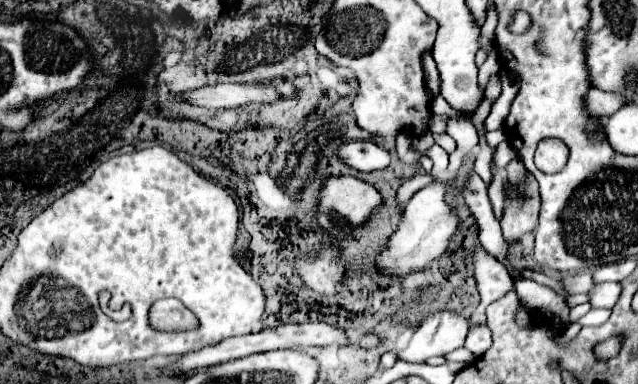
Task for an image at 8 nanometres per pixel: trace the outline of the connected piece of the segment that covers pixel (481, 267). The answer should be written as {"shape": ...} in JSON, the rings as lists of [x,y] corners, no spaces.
{"shape":[[[478,244],[472,250],[472,264],[474,264],[474,280],[482,300],[470,320],[476,325],[486,324],[485,310],[488,304],[502,298],[508,290],[514,290],[514,284],[508,270]]]}

